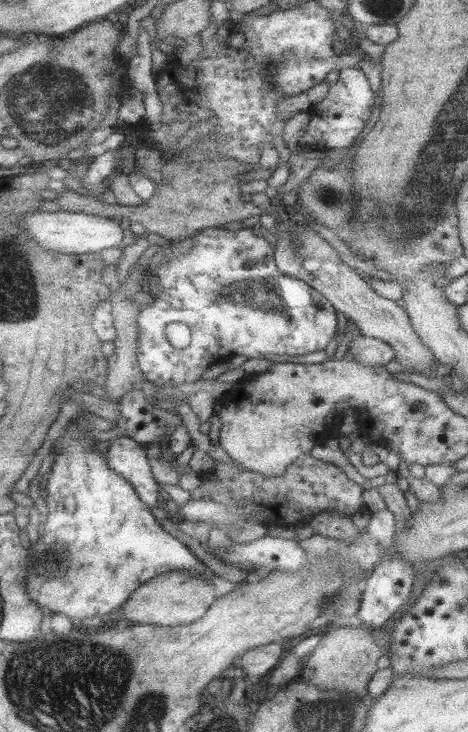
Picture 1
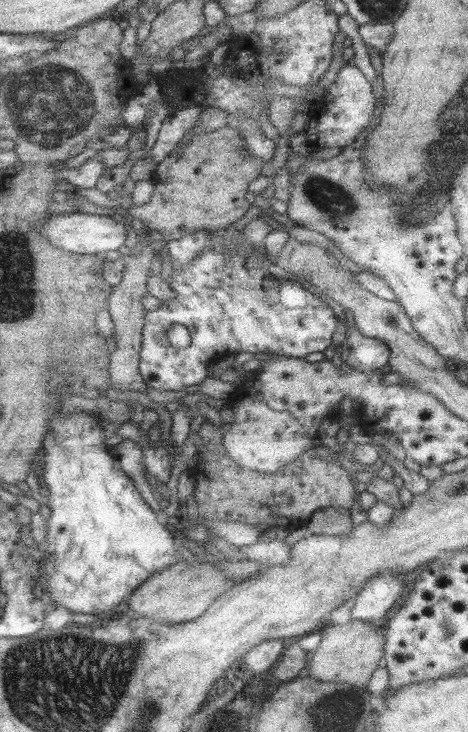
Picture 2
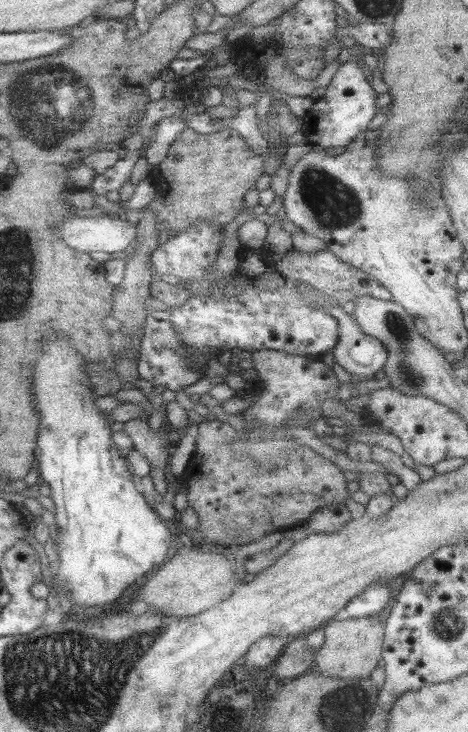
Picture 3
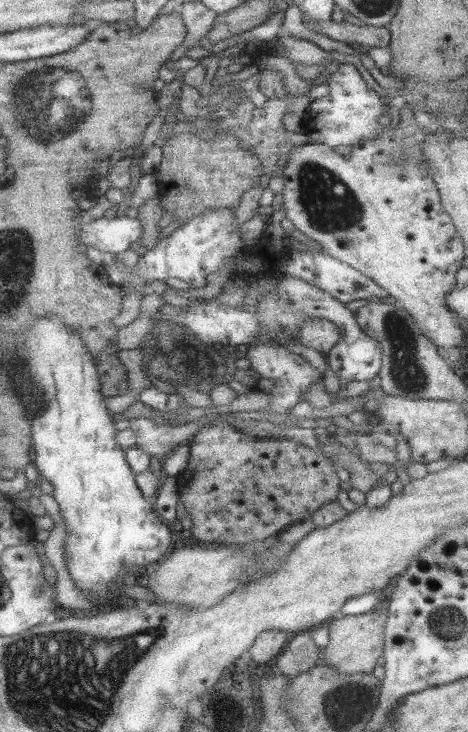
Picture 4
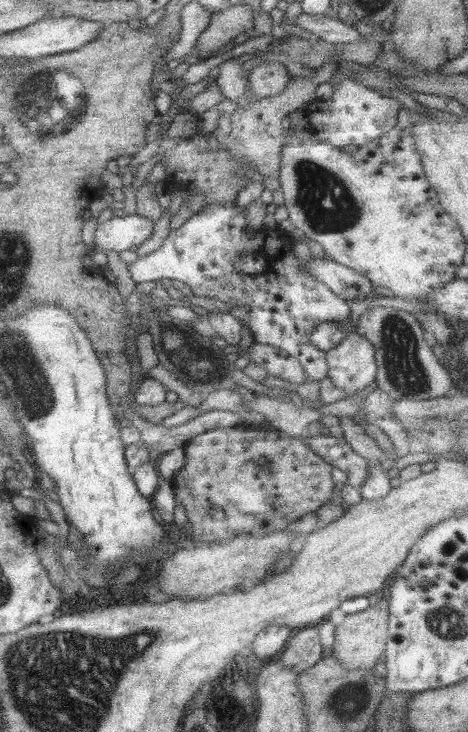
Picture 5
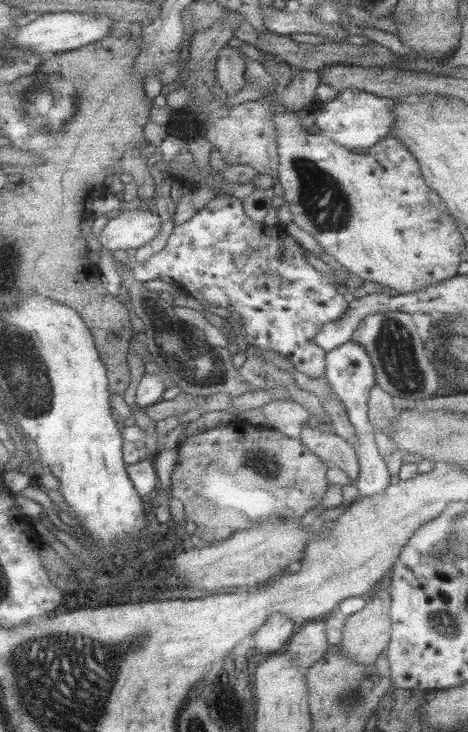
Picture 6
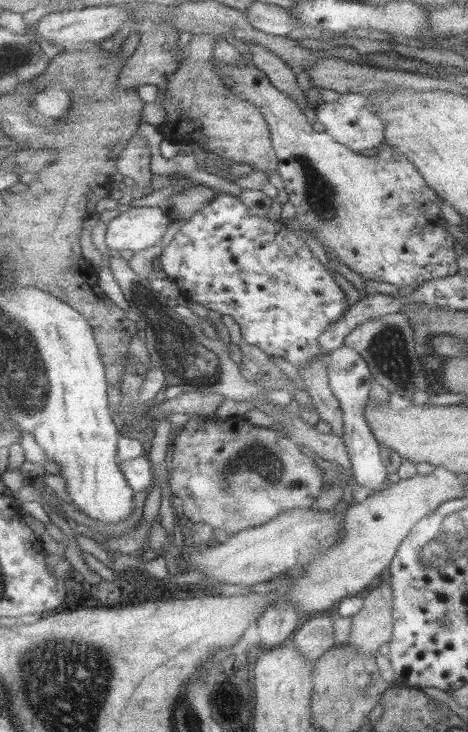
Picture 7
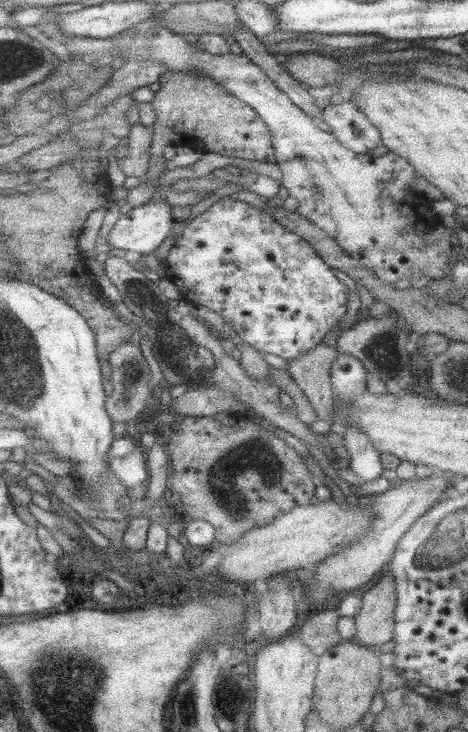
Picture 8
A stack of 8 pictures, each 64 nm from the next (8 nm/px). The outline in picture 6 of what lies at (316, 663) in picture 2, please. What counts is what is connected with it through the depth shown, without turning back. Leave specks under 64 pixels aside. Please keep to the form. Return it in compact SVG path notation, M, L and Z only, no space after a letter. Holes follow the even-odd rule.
M378 588L363 610L345 620L343 637L338 648L342 653L361 664L376 664L379 654L387 649L393 630L392 594L390 589Z

